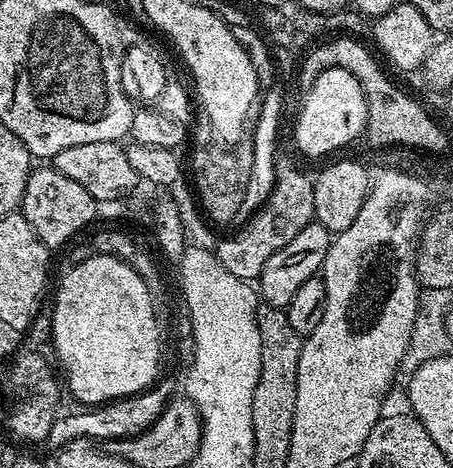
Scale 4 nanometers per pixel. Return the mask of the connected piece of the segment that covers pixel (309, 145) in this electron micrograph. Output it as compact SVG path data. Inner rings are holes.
M329 68L322 70L313 80L311 86L306 87L307 95L303 98L303 107L299 110L299 119L295 122L295 142L303 154L331 154L342 146L347 146L355 137L362 135L367 128L367 101L365 92L353 76L353 72L345 72L345 68Z

